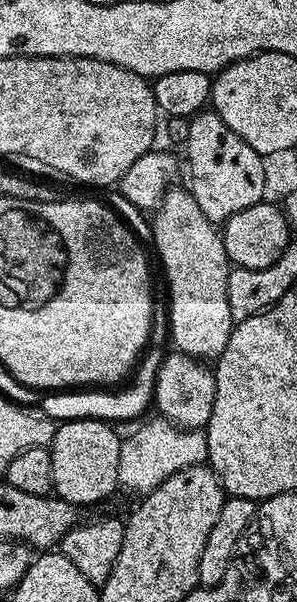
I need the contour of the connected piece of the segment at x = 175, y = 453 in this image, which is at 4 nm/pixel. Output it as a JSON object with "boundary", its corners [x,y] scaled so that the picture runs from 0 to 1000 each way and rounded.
{"boundary":[[[545,693],[519,694],[498,703],[471,701],[471,709],[431,729],[424,724],[401,739],[401,809],[411,814],[458,816],[458,824],[468,826],[529,812],[529,806],[569,799],[582,786],[609,786],[609,779],[697,769],[697,726],[680,714],[620,713]]]}

